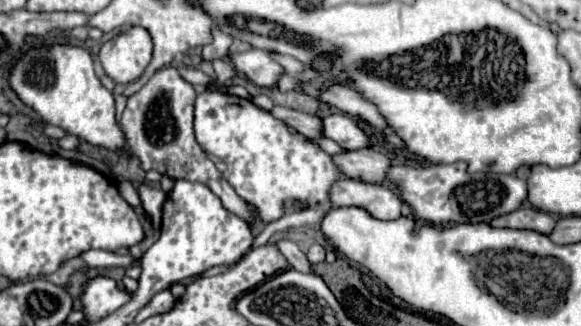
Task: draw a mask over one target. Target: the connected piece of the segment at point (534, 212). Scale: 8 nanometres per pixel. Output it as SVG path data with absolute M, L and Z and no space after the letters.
M530 207L530 209L516 209L512 213L500 215L492 219L490 225L492 227L512 227L512 229L532 229L532 231L548 235L554 229L556 219L550 213Z

